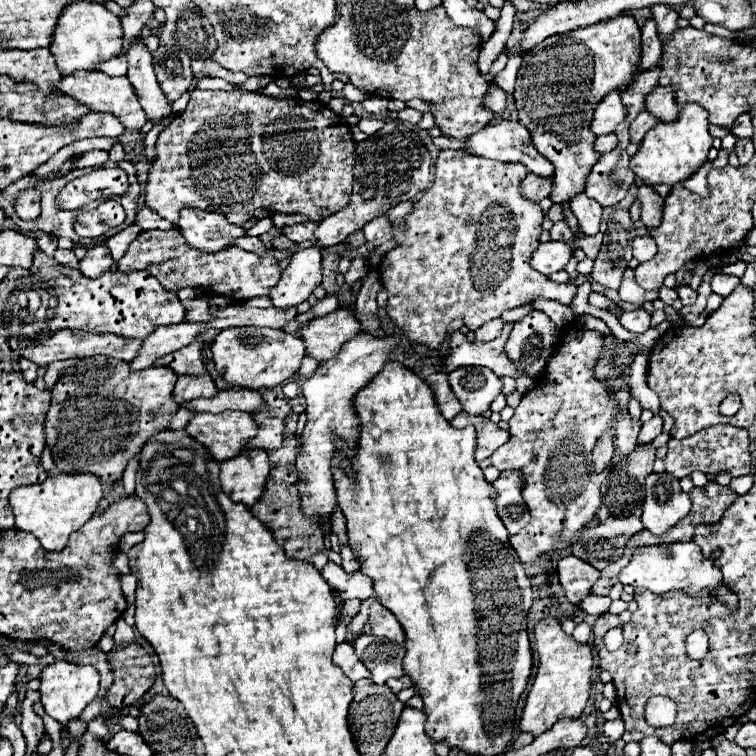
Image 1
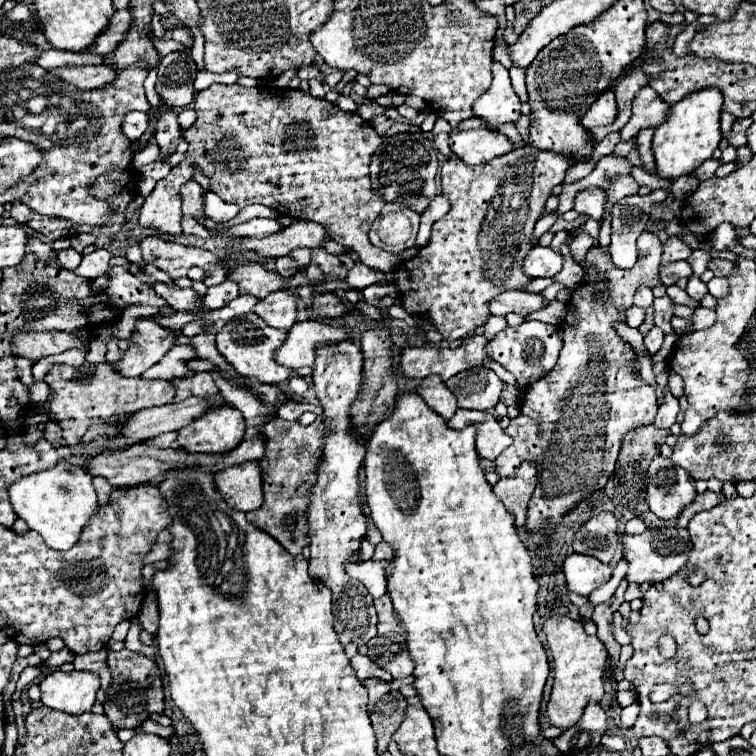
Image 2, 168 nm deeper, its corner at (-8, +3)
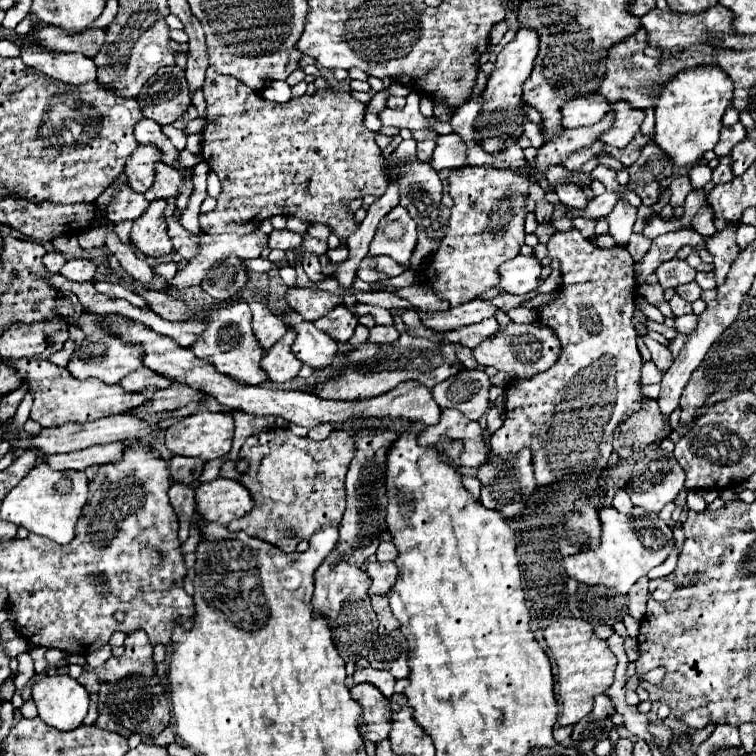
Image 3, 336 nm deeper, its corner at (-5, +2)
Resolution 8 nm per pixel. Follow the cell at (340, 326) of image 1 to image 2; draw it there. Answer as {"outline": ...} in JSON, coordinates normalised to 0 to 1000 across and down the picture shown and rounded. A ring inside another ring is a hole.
{"outline":[[[427,425],[390,427],[382,435],[382,446],[372,456],[372,462],[366,462],[361,475],[369,483],[377,483],[380,488],[390,491],[401,483],[414,483],[417,462],[425,451],[448,454],[454,448],[459,448],[459,435],[456,433],[438,433]]]}

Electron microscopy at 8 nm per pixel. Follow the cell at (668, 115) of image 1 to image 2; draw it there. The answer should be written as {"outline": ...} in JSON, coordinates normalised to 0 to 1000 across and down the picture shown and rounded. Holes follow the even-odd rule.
{"outline":[[[856,112],[837,131],[835,147],[837,147],[837,152],[835,152],[832,163],[819,173],[821,187],[832,187],[832,184],[843,181],[843,176],[848,171],[872,168],[880,160],[880,149],[885,149],[885,139]]]}

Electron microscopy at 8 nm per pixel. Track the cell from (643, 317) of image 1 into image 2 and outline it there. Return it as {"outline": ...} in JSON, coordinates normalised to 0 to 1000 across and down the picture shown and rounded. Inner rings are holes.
{"outline":[[[864,433],[861,438],[858,438],[858,443],[853,443],[853,462],[861,467],[861,470],[866,470],[872,462],[874,462],[874,456],[877,456],[877,438],[872,435],[872,433]]]}

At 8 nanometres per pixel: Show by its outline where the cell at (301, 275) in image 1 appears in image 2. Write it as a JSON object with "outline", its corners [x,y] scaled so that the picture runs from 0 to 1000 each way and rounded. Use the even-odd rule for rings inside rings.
{"outline":[[[364,385],[361,390],[343,396],[335,414],[340,414],[356,433],[382,438],[393,422],[388,388],[390,385]]]}

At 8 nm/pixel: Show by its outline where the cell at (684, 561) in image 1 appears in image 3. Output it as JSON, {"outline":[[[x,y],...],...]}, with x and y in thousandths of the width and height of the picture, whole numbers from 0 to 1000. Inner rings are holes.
{"outline":[[[796,669],[794,688],[794,725],[746,738],[746,751],[751,762],[765,767],[767,772],[799,772],[817,786],[831,786],[831,780],[844,765],[854,762],[865,749],[873,749],[892,728],[889,698],[870,680],[854,680],[852,675],[841,672],[833,683],[828,683],[815,677],[810,669]]]}

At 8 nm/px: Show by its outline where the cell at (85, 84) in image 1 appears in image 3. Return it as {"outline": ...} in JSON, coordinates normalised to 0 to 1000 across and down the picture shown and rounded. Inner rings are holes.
{"outline":[[[29,63],[29,82],[56,98],[87,108],[87,111],[114,111],[127,106],[127,85],[111,71],[77,71],[77,69],[50,69],[48,63]]]}

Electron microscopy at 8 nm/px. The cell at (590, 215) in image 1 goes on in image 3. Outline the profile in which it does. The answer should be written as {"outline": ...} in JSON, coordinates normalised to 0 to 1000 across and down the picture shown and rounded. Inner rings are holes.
{"outline":[[[743,243],[735,249],[735,257],[738,257],[741,267],[751,275],[775,275],[780,267],[772,249],[765,243]]]}

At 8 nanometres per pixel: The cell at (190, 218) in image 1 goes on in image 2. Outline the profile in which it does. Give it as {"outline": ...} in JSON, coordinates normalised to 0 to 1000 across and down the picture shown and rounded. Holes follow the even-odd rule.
{"outline":[[[247,239],[239,247],[239,263],[242,263],[242,284],[258,287],[263,295],[271,295],[269,284],[269,250],[258,239]]]}

